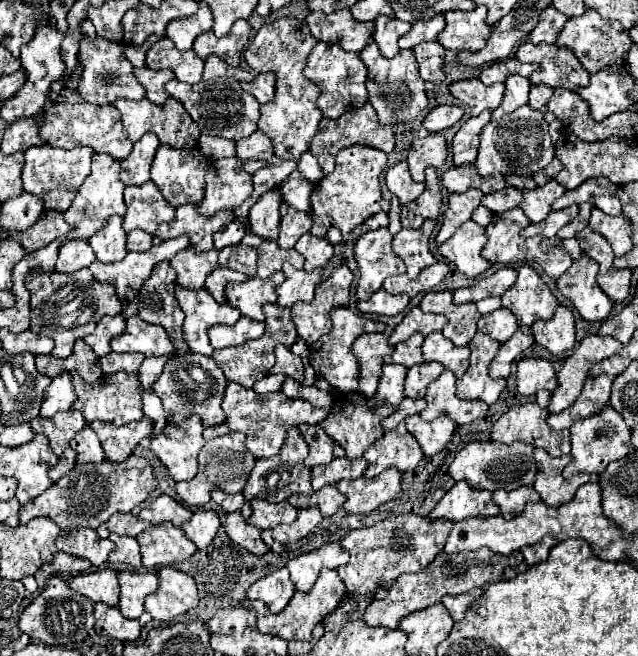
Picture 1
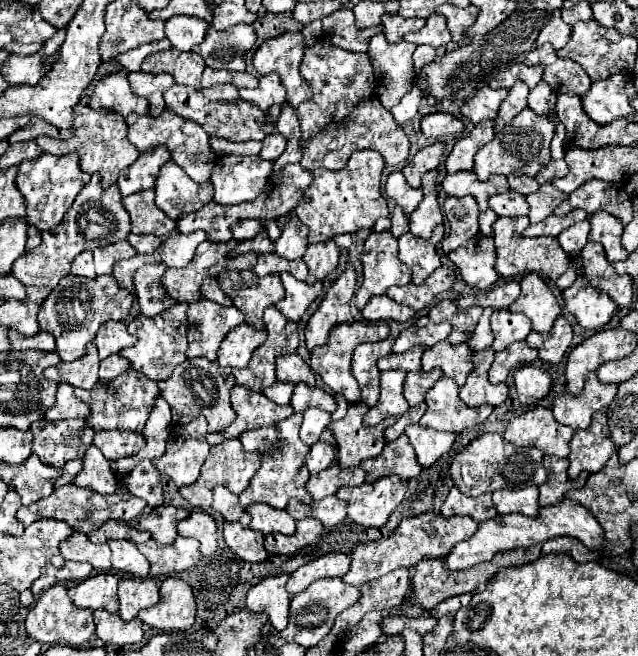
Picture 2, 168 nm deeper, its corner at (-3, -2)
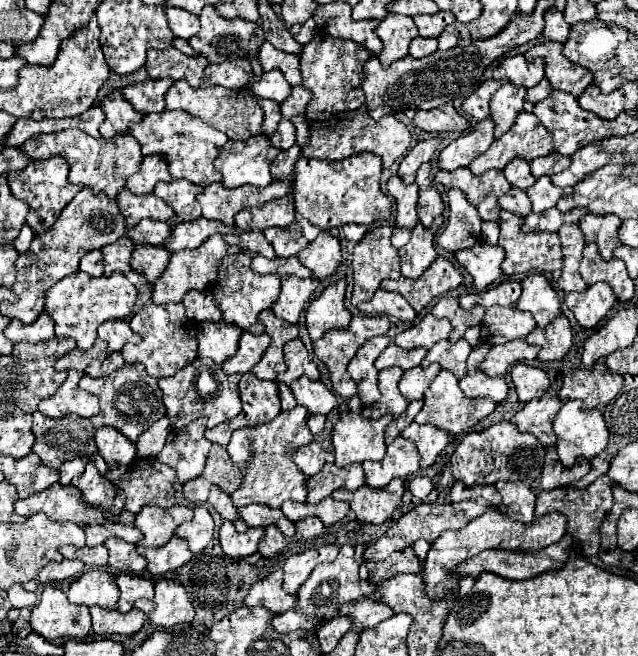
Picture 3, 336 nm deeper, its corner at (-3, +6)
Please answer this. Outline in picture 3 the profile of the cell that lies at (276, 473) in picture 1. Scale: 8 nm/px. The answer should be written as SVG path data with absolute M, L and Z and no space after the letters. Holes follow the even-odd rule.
M297 405L291 411L279 413L279 417L275 417L265 425L237 429L237 433L233 433L231 437L231 443L227 445L227 453L231 461L243 469L241 485L231 495L233 505L245 507L251 503L261 503L267 507L281 507L281 503L287 499L303 503L307 499L307 489L305 489L307 479L291 461L291 449L299 445L307 445L311 441L313 441L313 433L307 427L307 411L301 405Z

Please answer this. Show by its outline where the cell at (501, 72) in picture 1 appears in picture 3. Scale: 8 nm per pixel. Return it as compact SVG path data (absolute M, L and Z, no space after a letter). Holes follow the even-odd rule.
M515 55L511 59L503 59L495 71L493 71L493 79L505 79L513 85L519 85L519 87L533 87L537 85L543 77L545 77L545 65L543 65L543 59L533 59L531 63L523 57L523 55Z

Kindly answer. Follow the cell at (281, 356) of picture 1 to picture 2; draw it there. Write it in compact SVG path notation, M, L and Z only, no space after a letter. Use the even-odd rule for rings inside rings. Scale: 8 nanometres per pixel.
M297 353L277 357L277 379L279 381L293 381L293 383L305 381L309 387L315 385L313 371Z

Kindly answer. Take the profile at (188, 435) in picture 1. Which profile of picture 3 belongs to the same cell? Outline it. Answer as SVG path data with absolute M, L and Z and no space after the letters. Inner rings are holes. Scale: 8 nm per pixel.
M203 417L191 421L183 429L171 429L165 447L157 453L157 459L171 465L177 471L177 479L187 483L203 473L211 443L205 439L207 421Z

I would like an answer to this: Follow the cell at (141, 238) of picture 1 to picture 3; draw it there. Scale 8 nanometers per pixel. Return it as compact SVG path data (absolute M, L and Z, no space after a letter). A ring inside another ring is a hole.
M143 219L141 223L131 229L131 241L133 243L153 243L153 245L165 245L165 241L171 237L169 223Z

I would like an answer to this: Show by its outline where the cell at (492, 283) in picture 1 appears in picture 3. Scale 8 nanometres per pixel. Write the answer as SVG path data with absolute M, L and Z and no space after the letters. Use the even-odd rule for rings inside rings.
M505 281L493 289L483 291L483 293L461 295L459 303L463 309L471 309L475 305L481 305L485 309L495 307L495 305L497 307L515 307L519 295L521 295L521 283L519 281Z

